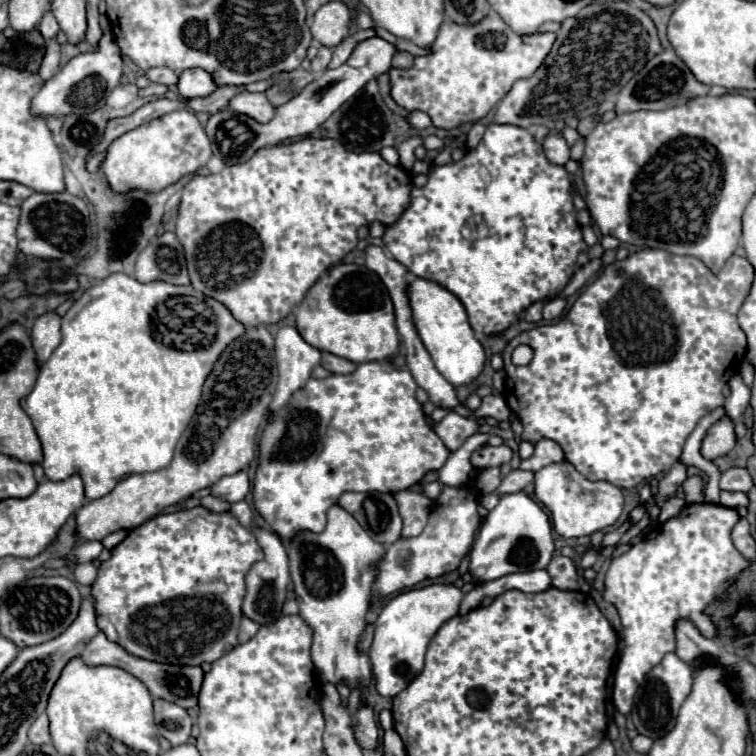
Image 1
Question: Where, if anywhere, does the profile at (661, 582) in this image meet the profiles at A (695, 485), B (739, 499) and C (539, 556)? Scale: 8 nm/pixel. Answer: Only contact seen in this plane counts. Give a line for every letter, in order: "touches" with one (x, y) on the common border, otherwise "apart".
A: touches (694, 502)
B: touches (728, 506)
C: apart

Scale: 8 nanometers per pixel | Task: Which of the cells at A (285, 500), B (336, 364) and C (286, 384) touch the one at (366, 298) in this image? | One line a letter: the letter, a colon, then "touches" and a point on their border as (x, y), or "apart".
A: touches (373, 360)
B: touches (340, 357)
C: touches (306, 341)

